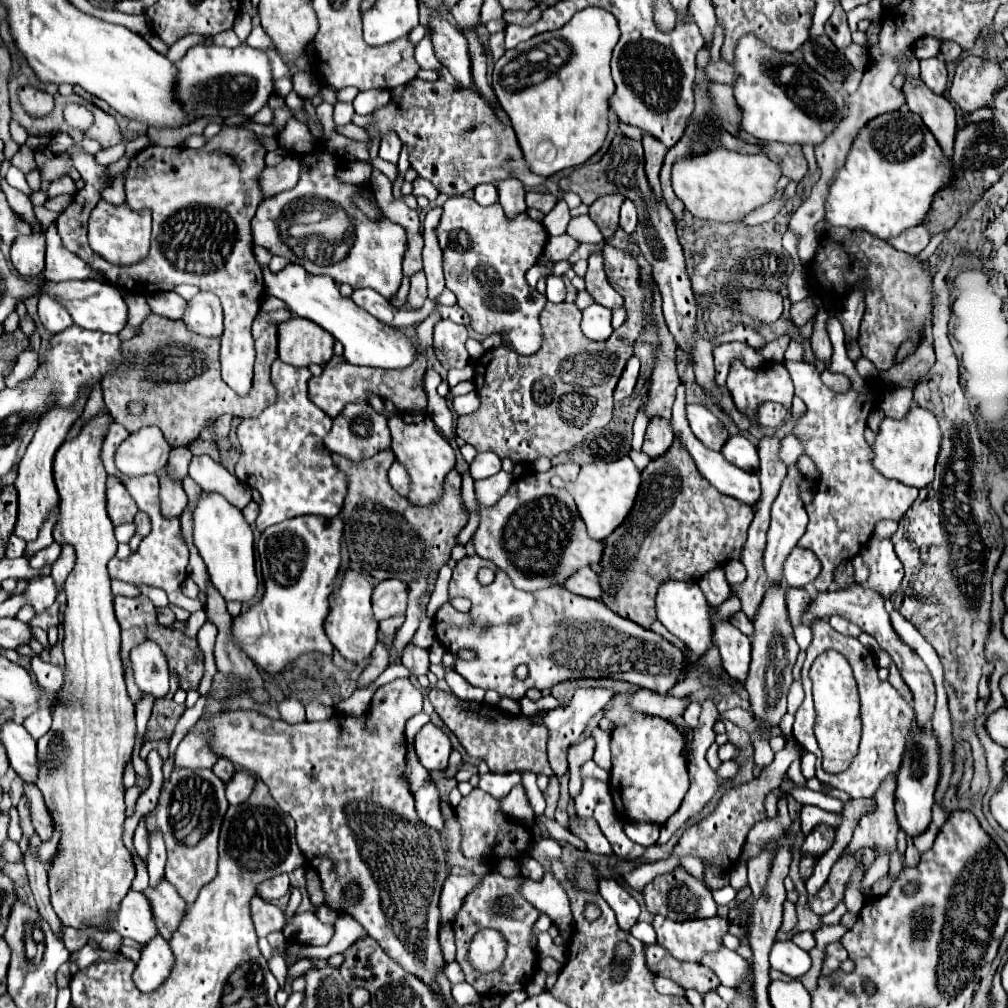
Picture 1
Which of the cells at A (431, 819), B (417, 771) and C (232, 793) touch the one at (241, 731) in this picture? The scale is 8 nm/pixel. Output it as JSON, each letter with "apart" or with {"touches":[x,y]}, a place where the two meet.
{"A":{"touches":[419,818]},"B":{"touches":[402,771]},"C":{"touches":[247,771]}}

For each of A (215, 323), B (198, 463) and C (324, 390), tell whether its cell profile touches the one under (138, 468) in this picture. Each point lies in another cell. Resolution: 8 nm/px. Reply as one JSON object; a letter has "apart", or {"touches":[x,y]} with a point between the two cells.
{"A":"apart","B":"apart","C":"apart"}

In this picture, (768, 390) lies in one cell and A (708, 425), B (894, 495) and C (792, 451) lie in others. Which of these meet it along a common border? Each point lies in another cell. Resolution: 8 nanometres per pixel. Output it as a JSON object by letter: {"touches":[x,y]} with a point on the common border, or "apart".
{"A":"apart","B":{"touches":[790,378]},"C":"apart"}

